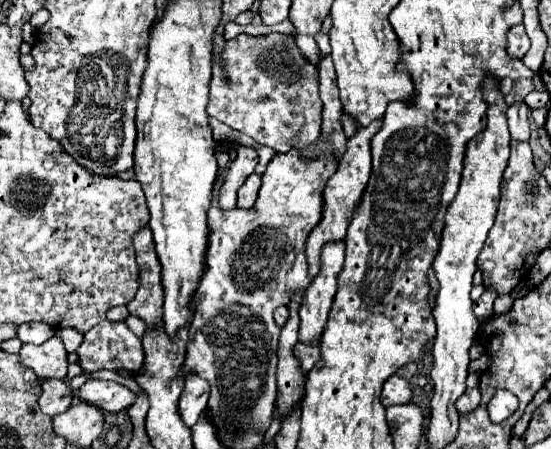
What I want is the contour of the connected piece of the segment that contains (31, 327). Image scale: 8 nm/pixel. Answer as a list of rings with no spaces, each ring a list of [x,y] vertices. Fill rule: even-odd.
[[[23,323],[17,327],[17,339],[23,343],[35,343],[41,345],[49,337],[53,337],[55,331],[53,327],[47,327],[47,323]]]

